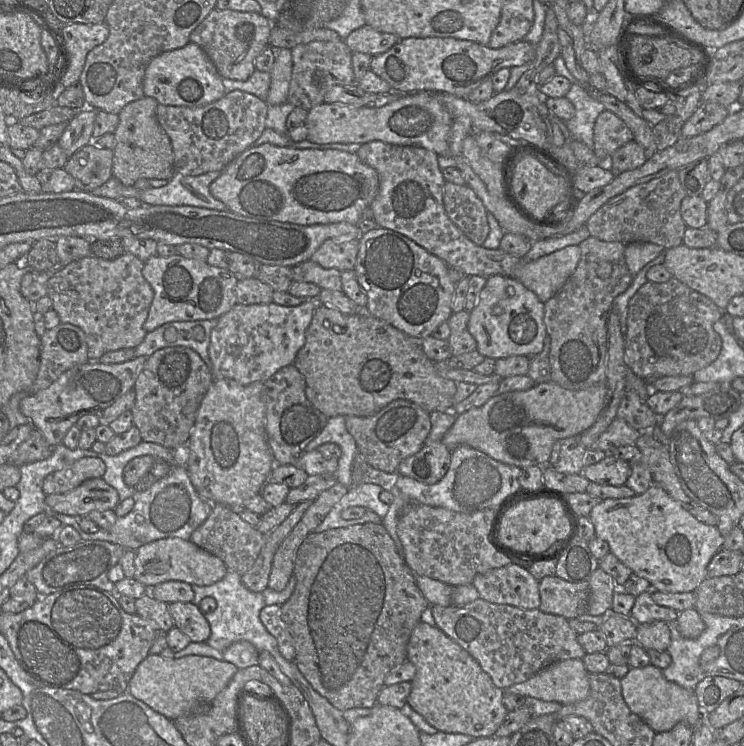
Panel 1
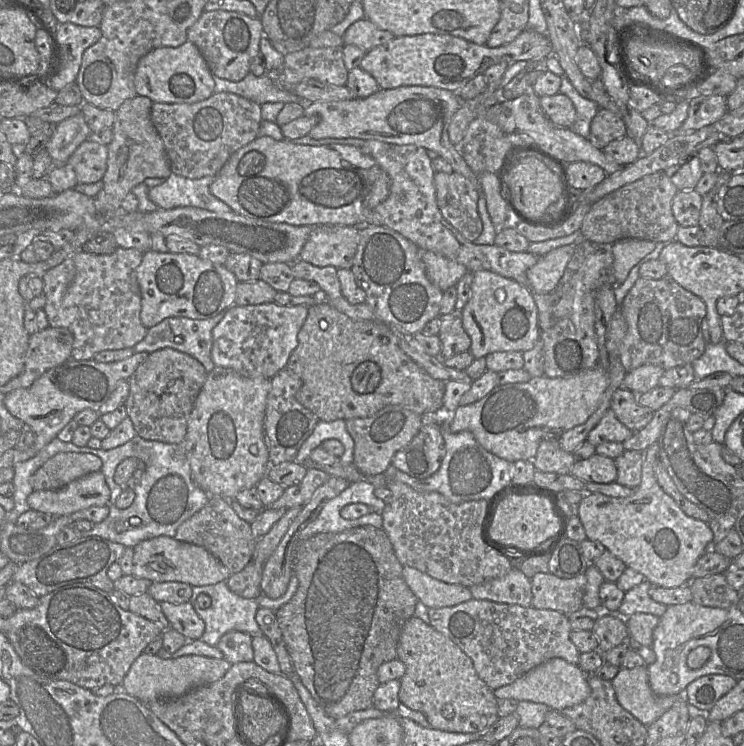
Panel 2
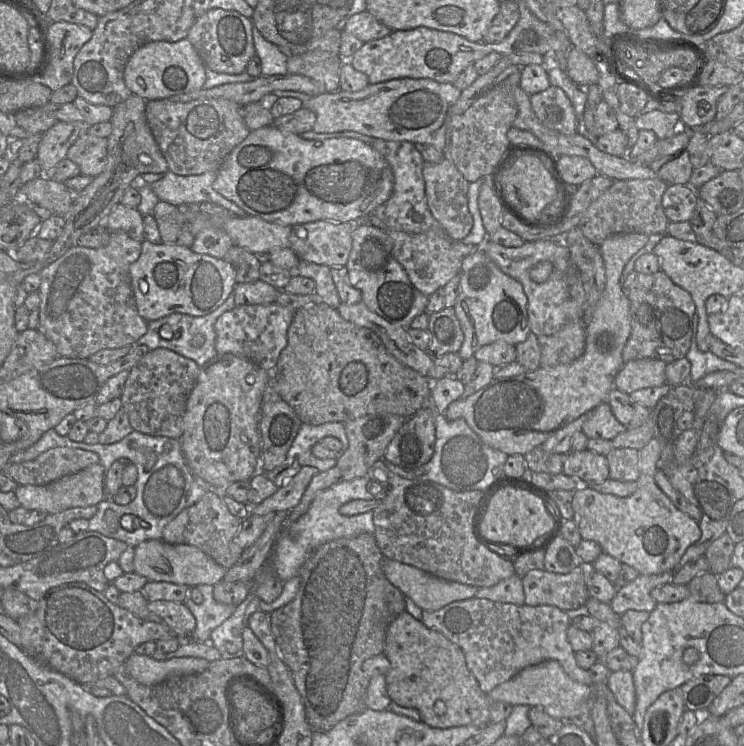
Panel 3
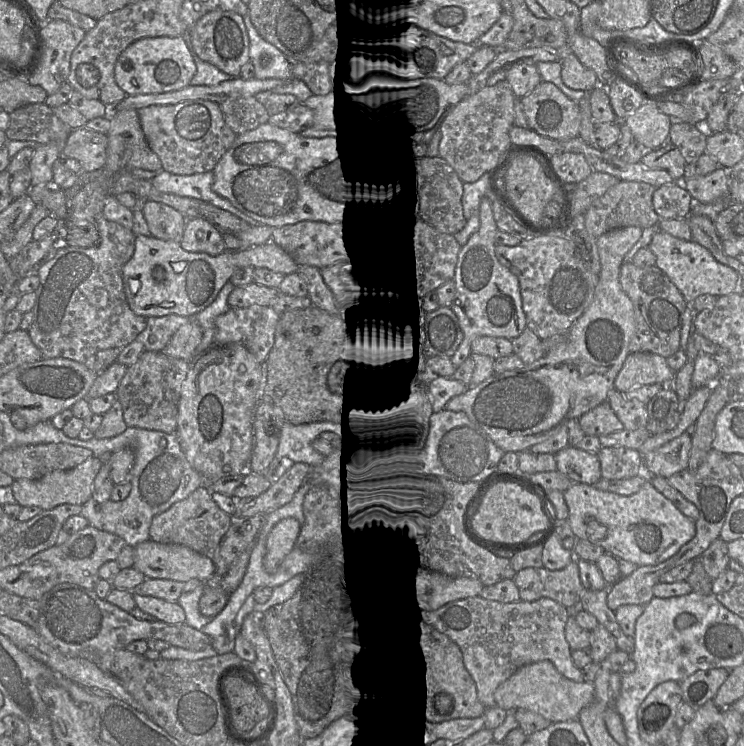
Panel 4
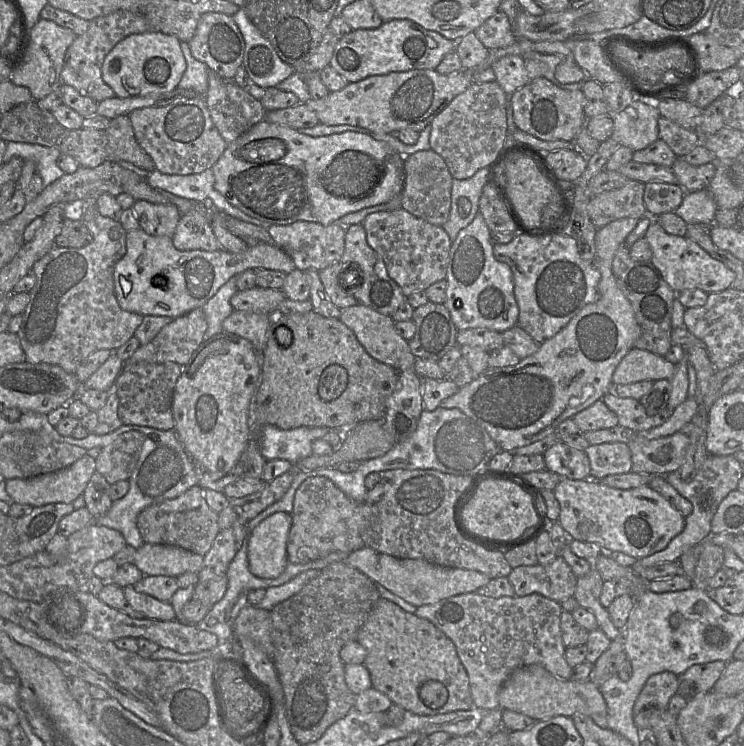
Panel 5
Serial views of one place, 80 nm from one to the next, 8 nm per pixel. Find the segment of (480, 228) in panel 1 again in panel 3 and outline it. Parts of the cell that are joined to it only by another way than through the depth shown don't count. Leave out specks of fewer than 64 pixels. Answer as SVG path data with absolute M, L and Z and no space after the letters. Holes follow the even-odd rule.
M443 158L440 163L425 162L422 169L425 194L433 217L441 224L446 234L454 240L462 240L471 231L473 218L468 209L469 182L452 161Z

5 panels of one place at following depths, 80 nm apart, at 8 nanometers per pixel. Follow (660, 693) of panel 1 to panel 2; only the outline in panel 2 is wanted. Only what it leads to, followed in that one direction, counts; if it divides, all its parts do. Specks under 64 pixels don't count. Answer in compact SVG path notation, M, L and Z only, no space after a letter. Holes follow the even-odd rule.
M647 666L620 668L611 680L619 704L648 727L683 695L657 695L649 685Z

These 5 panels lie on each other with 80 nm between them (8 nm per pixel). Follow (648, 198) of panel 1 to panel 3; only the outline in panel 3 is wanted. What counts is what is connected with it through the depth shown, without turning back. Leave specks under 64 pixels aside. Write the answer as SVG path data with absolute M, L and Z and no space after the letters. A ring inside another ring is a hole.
M660 178L616 180L590 205L578 226L585 237L596 245L620 233L641 233L648 236L667 234L670 221L664 213L662 197L668 185Z

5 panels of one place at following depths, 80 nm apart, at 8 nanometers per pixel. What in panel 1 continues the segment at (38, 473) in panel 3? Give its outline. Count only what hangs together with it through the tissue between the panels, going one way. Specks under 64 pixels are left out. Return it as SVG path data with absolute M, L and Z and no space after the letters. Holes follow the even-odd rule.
M83 457L46 476L42 489L46 495L66 493L88 479L101 478L105 470L106 465L101 459Z

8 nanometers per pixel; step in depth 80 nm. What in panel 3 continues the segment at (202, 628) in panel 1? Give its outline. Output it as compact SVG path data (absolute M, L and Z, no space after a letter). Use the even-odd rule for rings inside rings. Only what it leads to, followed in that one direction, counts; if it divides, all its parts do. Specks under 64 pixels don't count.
M148 601L148 609L157 614L181 639L191 639L196 627L196 619L184 603L174 601Z

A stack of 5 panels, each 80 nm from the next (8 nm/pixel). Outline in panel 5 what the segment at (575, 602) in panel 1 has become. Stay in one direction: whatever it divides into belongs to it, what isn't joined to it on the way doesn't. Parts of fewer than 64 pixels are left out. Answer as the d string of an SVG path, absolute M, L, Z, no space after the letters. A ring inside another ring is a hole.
M560 556L547 565L513 568L507 578L518 597L540 594L559 603L573 597L577 586L577 577Z

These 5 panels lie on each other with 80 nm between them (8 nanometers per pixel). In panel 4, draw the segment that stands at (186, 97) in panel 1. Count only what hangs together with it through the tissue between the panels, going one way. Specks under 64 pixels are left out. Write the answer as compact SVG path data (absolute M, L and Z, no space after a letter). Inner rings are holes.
M183 36L138 39L121 52L114 67L115 81L127 96L180 90L190 85L195 72L194 55Z

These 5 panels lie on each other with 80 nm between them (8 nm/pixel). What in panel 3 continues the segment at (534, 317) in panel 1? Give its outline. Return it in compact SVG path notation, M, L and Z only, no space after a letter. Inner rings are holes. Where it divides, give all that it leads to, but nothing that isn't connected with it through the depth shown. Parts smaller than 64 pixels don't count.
M482 249L462 259L459 277L460 292L453 309L464 335L457 352L461 359L474 357L475 352L486 344L504 341L515 346L526 339L530 333L527 297L518 281L502 272Z

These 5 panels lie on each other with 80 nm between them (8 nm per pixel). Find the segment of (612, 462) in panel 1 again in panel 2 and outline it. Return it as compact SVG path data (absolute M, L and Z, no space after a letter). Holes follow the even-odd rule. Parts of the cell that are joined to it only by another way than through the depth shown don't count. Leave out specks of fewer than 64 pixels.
M594 454L587 459L577 459L570 474L585 483L612 483L617 480L617 468L614 459Z

